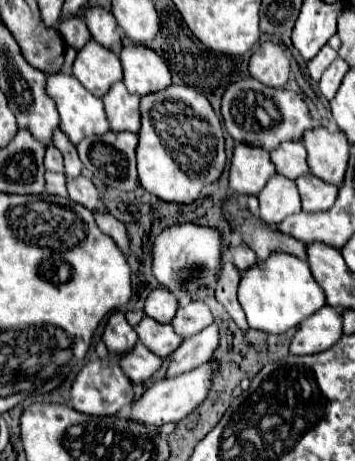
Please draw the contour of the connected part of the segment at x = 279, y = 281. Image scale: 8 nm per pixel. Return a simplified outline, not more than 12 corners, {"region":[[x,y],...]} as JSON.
{"region":[[284,251],[242,271],[248,325],[286,333],[326,305]]}

